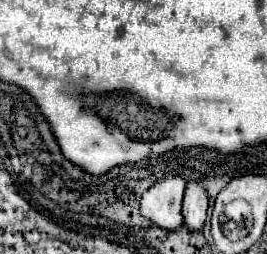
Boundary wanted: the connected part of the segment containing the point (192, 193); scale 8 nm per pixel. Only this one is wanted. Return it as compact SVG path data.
M189 181L183 199L183 219L187 227L191 227L193 231L201 229L207 215L207 207L209 207L207 191L197 181Z

